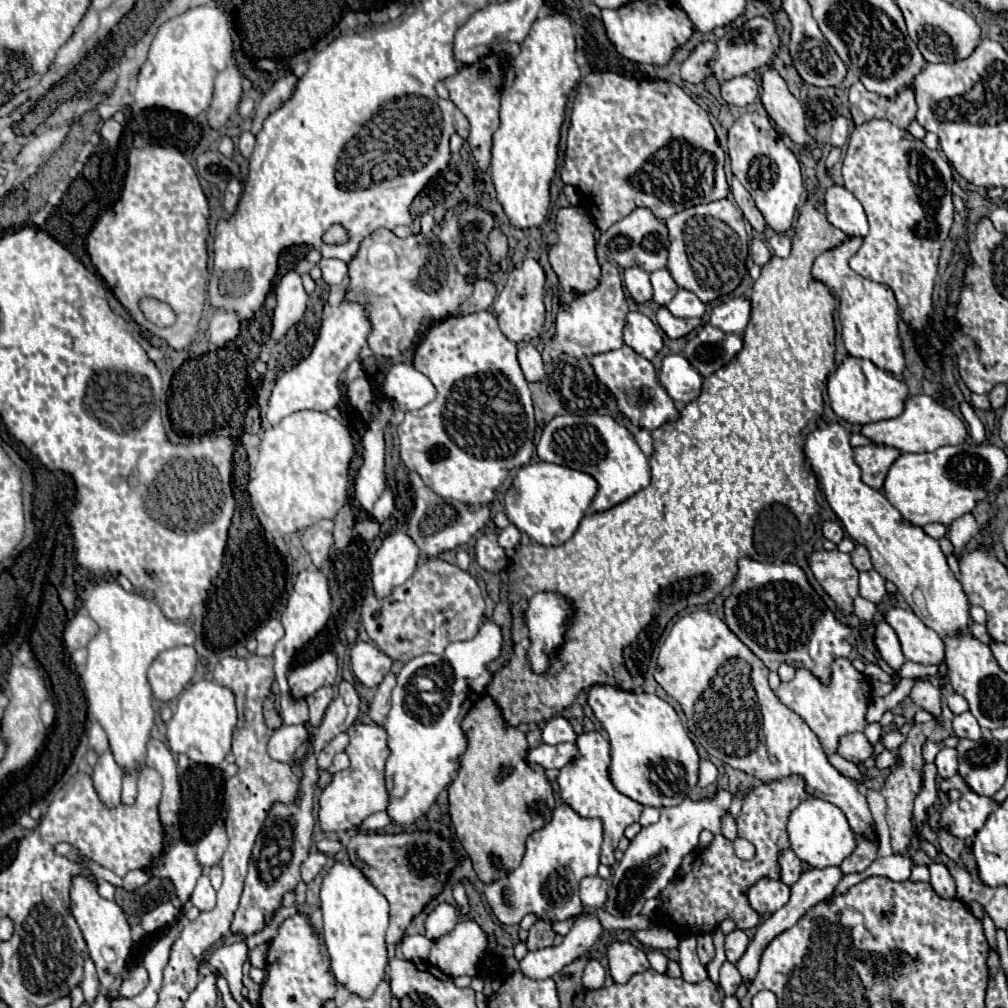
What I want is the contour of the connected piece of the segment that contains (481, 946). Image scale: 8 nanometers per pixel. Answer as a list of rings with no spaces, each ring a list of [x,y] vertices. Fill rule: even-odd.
[[[461,919],[451,933],[433,941],[429,963],[449,977],[473,977],[479,973],[485,955],[487,935],[475,921]]]

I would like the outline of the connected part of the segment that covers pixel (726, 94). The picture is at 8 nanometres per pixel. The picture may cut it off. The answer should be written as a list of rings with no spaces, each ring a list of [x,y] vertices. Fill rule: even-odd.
[[[733,77],[729,81],[721,83],[721,97],[729,103],[729,105],[739,105],[739,107],[747,107],[749,103],[755,101],[755,97],[759,95],[757,91],[757,83],[747,77]]]

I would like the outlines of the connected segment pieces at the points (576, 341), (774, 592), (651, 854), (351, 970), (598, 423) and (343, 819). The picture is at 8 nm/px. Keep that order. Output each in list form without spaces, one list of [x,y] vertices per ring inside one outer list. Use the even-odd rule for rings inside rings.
[[[601,257],[601,281],[597,289],[575,297],[571,303],[563,303],[557,311],[555,335],[543,347],[543,361],[549,363],[559,355],[569,355],[575,359],[593,357],[599,353],[607,353],[619,349],[623,345],[623,325],[627,317],[627,301],[623,293],[623,281],[615,263]]]
[[[739,559],[737,565],[739,571],[733,581],[733,591],[723,607],[723,621],[727,627],[767,665],[769,671],[777,671],[781,663],[789,663],[793,667],[809,669],[827,685],[831,679],[831,663],[839,657],[849,657],[859,637],[859,629],[835,619],[799,565],[773,565],[753,559]]]
[[[717,789],[713,797],[705,799],[691,799],[687,797],[675,807],[663,807],[661,817],[657,823],[643,827],[635,839],[631,839],[623,859],[619,861],[613,881],[609,887],[609,899],[605,909],[615,917],[629,917],[639,915],[643,909],[643,903],[647,899],[657,897],[669,881],[675,877],[681,861],[685,855],[689,855],[699,841],[699,833],[703,829],[711,829],[711,833],[721,833],[721,819],[727,815],[731,805],[733,793],[727,789]]]
[[[335,861],[321,885],[321,913],[323,913],[323,937],[331,959],[331,973],[341,987],[361,999],[369,999],[375,987],[385,977],[387,949],[385,931],[389,925],[387,899],[363,877],[363,873],[351,865]]]
[[[557,415],[545,425],[537,445],[537,455],[541,461],[589,473],[599,483],[599,491],[591,503],[593,511],[607,511],[615,507],[645,489],[651,481],[647,457],[635,443],[633,435],[609,415]]]
[[[355,723],[351,729],[347,729],[349,745],[347,755],[351,759],[351,765],[345,771],[339,771],[333,775],[333,781],[323,789],[319,797],[319,827],[325,833],[337,833],[337,831],[349,831],[357,829],[371,813],[385,811],[387,809],[387,789],[383,785],[383,769],[385,761],[389,757],[387,749],[387,733],[383,727],[375,723]]]

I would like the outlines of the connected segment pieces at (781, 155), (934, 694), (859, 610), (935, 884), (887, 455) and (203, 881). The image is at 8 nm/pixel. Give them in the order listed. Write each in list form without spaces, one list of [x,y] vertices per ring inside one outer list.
[[[745,113],[739,119],[735,119],[733,127],[729,129],[727,149],[729,149],[731,169],[735,177],[751,193],[767,225],[775,233],[785,233],[791,227],[791,221],[803,191],[803,177],[801,177],[799,161],[795,159],[795,155],[787,153],[781,141],[781,135],[775,131],[769,119],[761,117],[759,113]]]
[[[917,681],[911,689],[911,699],[935,719],[941,719],[941,691],[927,681]]]
[[[855,597],[853,601],[853,607],[855,607],[855,615],[863,621],[873,621],[875,619],[875,613],[877,613],[877,605],[863,599],[863,597]]]
[[[931,863],[931,887],[943,899],[955,899],[955,881],[943,863]]]
[[[865,445],[855,449],[855,463],[861,467],[863,483],[867,483],[873,489],[881,489],[887,469],[893,465],[893,461],[901,455],[899,449],[883,447],[883,445]]]
[[[203,873],[195,885],[195,891],[191,895],[191,903],[199,909],[199,911],[207,911],[215,907],[215,889],[211,887],[211,881],[207,877],[207,873]]]

